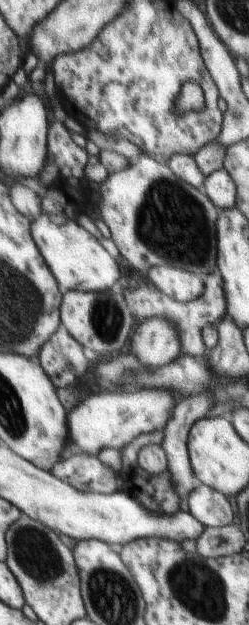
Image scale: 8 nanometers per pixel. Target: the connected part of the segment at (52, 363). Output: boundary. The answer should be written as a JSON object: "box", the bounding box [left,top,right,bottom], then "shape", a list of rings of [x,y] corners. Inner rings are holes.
{"box":[39,324,92,386],"shape":[[[63,324],[41,348],[39,357],[54,384],[72,386],[90,372],[92,362],[86,358],[83,344]]]}

